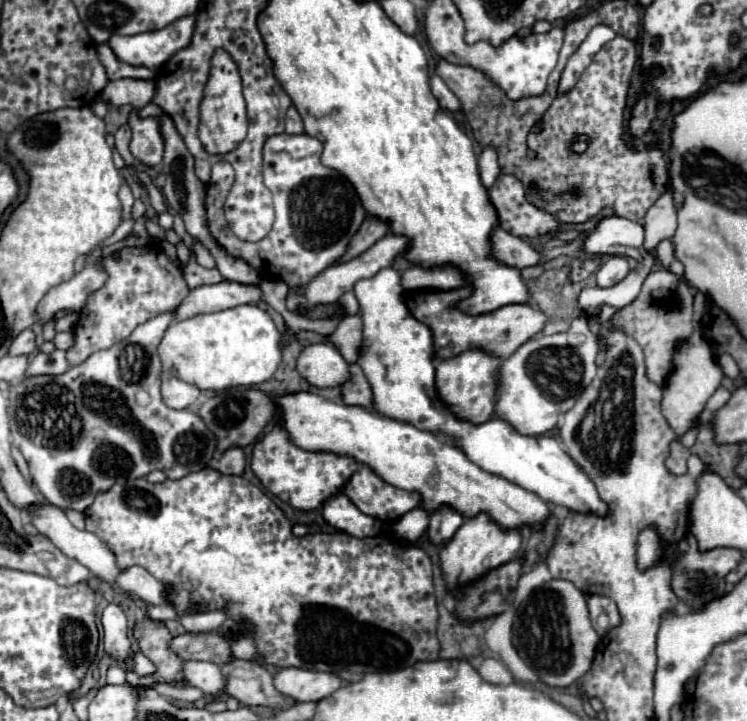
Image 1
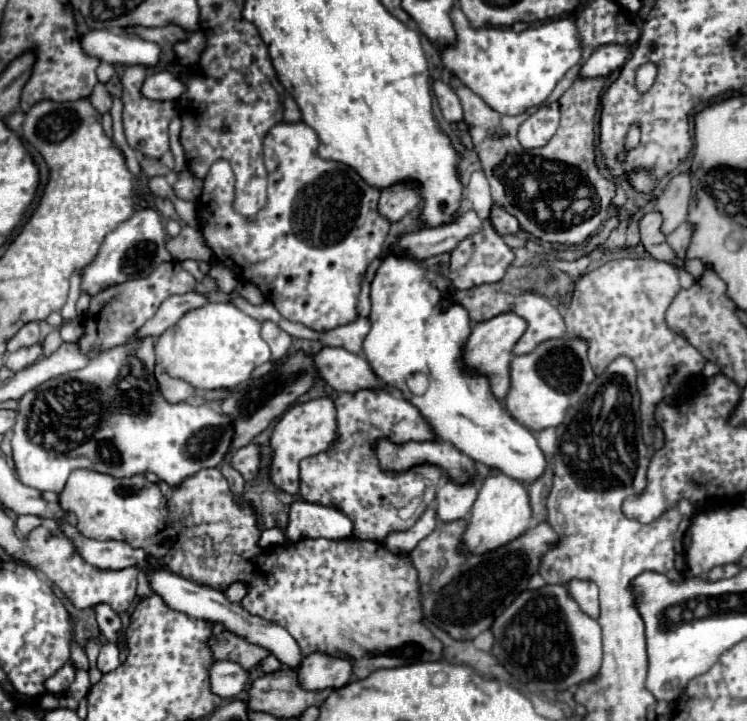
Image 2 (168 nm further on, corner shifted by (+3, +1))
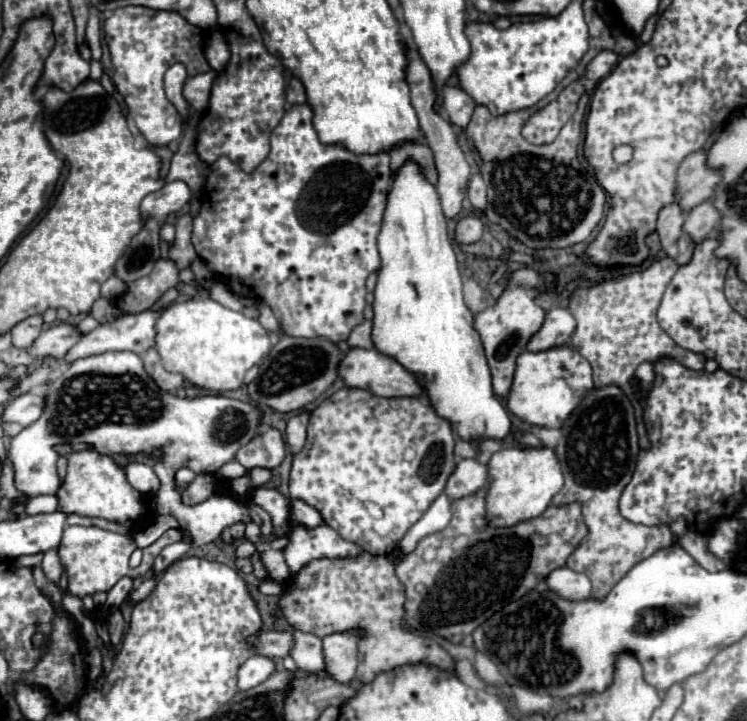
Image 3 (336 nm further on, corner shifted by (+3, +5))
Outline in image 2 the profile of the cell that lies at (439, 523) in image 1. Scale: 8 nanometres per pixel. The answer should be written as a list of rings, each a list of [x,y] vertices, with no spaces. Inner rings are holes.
[[[451,478],[437,490],[437,516],[443,522],[467,518],[477,498],[477,482],[453,482]]]

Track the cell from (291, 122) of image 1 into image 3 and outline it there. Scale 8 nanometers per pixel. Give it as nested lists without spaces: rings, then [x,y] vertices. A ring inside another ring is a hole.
[[[291,78],[289,88],[287,88],[287,104],[289,106],[297,106],[297,104],[305,104],[305,88],[297,78]]]

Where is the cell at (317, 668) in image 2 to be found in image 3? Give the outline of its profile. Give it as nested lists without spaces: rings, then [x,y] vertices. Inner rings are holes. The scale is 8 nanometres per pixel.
[[[357,632],[331,634],[323,638],[323,656],[325,672],[333,680],[349,684],[357,668]]]

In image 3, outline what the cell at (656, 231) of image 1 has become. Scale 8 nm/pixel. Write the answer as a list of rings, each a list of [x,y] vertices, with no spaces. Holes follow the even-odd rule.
[[[703,150],[693,152],[677,170],[675,202],[681,206],[683,212],[689,212],[691,208],[709,200],[715,186],[719,184],[719,174],[705,166],[705,158],[707,154]]]

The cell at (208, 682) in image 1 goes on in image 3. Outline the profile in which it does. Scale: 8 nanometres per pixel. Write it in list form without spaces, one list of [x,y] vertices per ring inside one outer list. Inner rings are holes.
[[[251,656],[237,672],[237,690],[243,692],[255,688],[257,684],[265,682],[273,672],[275,672],[275,664],[271,658]]]

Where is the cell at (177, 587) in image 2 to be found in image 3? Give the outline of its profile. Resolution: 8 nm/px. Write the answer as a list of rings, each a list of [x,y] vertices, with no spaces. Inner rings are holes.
[[[291,630],[293,634],[293,646],[289,656],[295,660],[297,668],[305,674],[321,672],[325,668],[323,652],[321,652],[321,640],[313,634],[305,634],[301,630]]]

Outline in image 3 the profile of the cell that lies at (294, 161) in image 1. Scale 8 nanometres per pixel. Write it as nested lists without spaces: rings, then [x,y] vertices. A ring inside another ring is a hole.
[[[309,104],[291,106],[271,132],[271,152],[255,176],[245,174],[227,156],[211,164],[205,200],[193,222],[193,246],[207,266],[239,296],[265,300],[285,334],[295,338],[347,340],[353,326],[363,322],[365,280],[381,266],[377,236],[391,190],[389,154],[357,156],[341,146],[323,146],[311,124]]]

